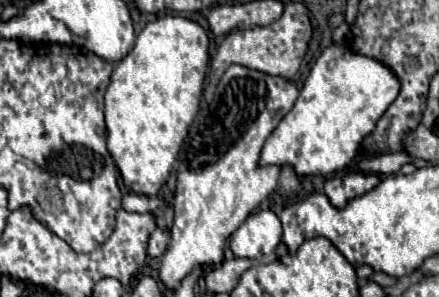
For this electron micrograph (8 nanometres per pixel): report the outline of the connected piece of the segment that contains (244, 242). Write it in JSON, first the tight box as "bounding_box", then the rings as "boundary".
{"bounding_box":[229,211,281,261],"boundary":[[[257,211],[229,235],[229,249],[237,257],[261,261],[275,253],[281,233],[281,221],[273,211]]]}

